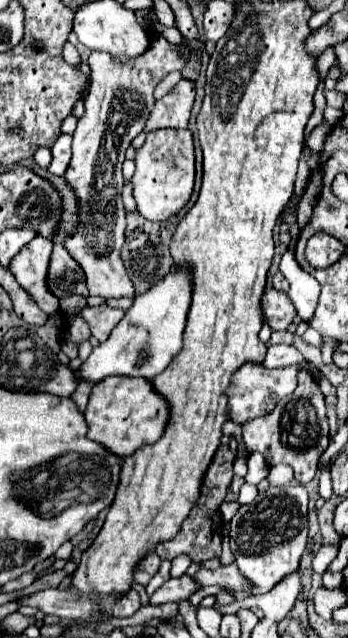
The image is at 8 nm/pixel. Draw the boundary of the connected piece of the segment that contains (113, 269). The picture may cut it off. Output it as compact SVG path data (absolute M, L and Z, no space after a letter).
M154 34L152 44L146 54L142 54L136 60L130 62L114 62L110 54L106 52L92 52L88 62L90 62L90 88L88 96L84 98L86 112L78 120L78 128L74 132L74 142L72 142L72 162L64 174L64 178L70 182L74 188L76 196L80 198L80 228L64 240L66 250L70 256L84 268L86 272L86 284L90 290L90 296L102 296L102 298L134 298L134 286L124 270L124 264L120 260L120 248L124 244L124 228L126 228L126 210L122 204L122 162L124 162L124 152L130 146L130 142L144 130L146 118L150 116L150 110L154 108L154 88L158 82L174 70L182 70L190 58L190 52L184 46L170 44L162 36Z

